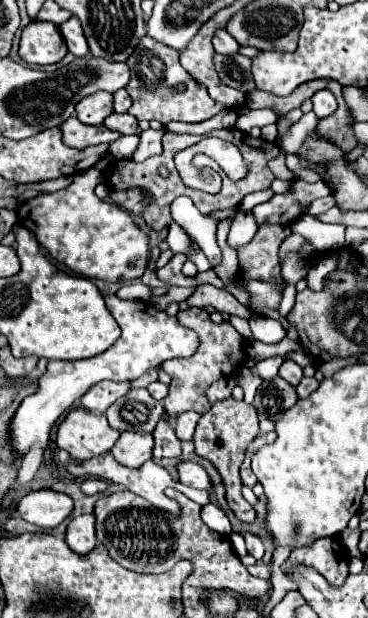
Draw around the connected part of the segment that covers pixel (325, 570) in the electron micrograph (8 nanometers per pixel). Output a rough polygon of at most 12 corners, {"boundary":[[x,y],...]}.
{"boundary":[[336,537],[294,549],[282,571],[306,565],[332,587],[348,577],[350,555]]}

